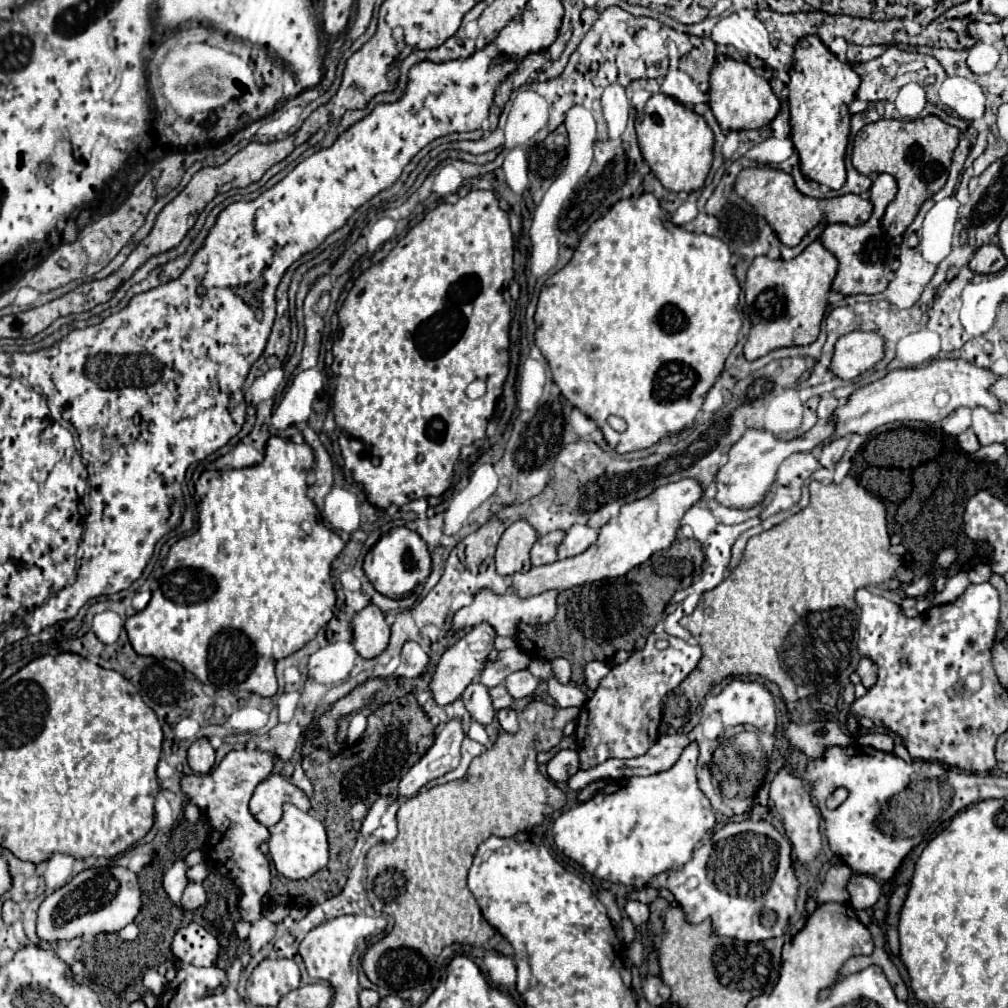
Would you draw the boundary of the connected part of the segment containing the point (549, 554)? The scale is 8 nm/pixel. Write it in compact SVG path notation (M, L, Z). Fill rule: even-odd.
M556 531L556 533L548 533L544 537L538 537L536 545L532 547L532 565L548 565L552 561L556 561L556 549L560 545L560 541L564 539L564 531Z

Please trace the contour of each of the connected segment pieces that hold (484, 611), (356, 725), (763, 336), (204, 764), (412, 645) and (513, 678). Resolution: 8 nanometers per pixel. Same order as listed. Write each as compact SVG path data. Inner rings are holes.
M480 589L474 595L472 605L460 609L454 613L450 629L448 629L448 637L460 633L460 631L470 631L472 627L480 625L480 623L488 623L498 637L514 637L516 635L516 625L518 623L528 623L528 625L540 625L550 621L556 615L556 591L544 591L540 595L532 595L526 599L520 599L516 593L506 593L506 595L498 595L490 589Z
M356 713L354 719L350 721L348 727L348 735L346 735L346 743L356 743L360 737L364 737L364 729L366 729L366 717L362 713Z
M812 241L798 257L790 261L784 261L784 259L772 261L768 257L756 257L746 277L746 305L750 311L752 327L750 327L750 337L744 345L744 357L748 361L754 361L780 347L798 347L798 345L814 343L818 339L820 323L828 307L828 295L830 295L830 287L836 277L836 271L838 271L838 259L820 241Z
M206 737L196 739L188 749L188 765L196 773L208 773L214 765L214 749Z
M408 641L402 647L402 663L396 669L398 677L418 677L426 671L428 655L416 641Z
M522 669L520 673L508 675L508 681L504 681L504 687L508 689L508 693L514 699L524 699L524 697L528 697L528 695L532 695L536 691L538 683L540 681L528 669Z

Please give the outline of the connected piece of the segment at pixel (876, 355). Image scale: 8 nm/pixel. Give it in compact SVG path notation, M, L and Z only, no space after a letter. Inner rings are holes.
M852 331L840 337L832 357L832 373L850 381L872 369L884 357L884 339L872 331Z

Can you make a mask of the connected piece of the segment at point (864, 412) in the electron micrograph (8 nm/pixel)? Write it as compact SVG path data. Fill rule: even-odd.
M934 359L928 365L912 369L894 369L886 377L856 389L848 403L838 407L832 419L836 421L836 433L832 437L842 437L846 433L868 435L880 425L892 421L924 421L938 423L958 407L986 407L992 413L1004 409L1004 403L990 391L998 381L990 369L978 367L966 359Z

